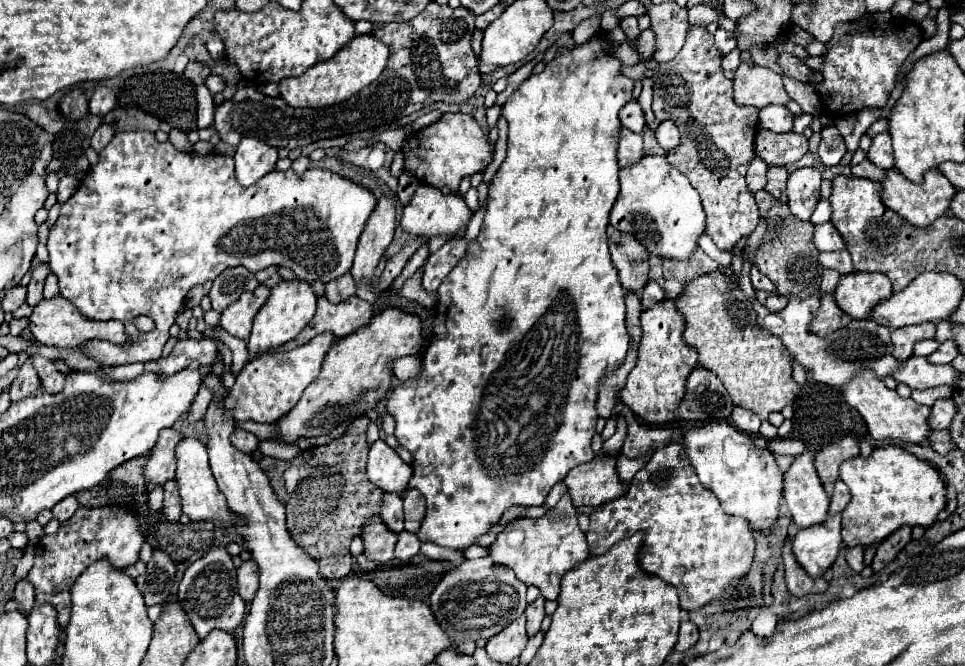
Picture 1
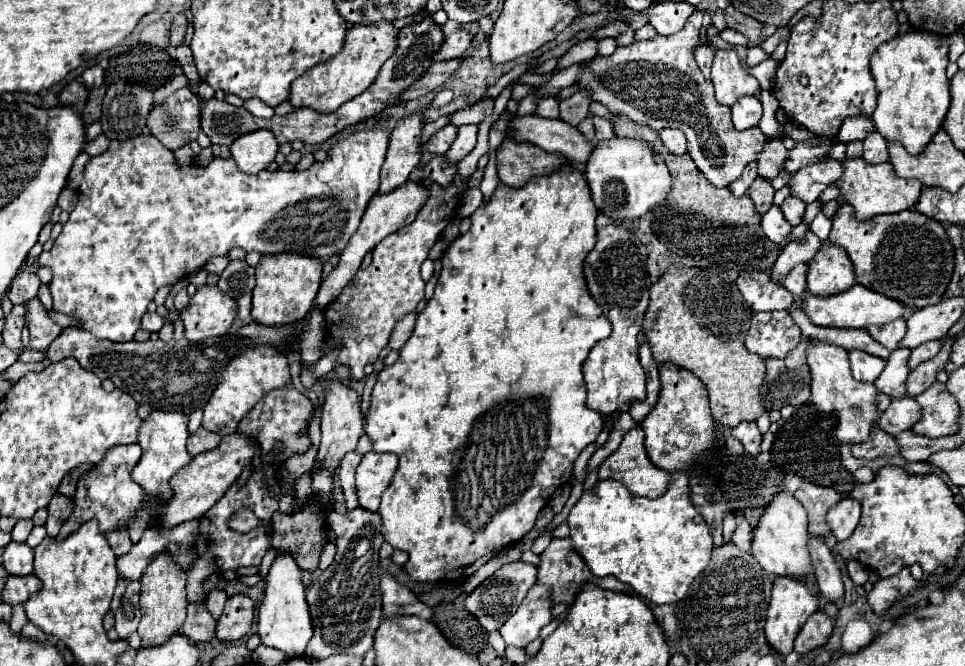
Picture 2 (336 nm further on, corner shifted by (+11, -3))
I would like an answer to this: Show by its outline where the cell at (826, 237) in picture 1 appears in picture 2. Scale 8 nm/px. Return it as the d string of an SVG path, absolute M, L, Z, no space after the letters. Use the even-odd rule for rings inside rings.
M772 205L764 215L762 215L762 231L764 235L778 243L778 245L786 245L790 243L790 233L792 233L792 225L784 219L782 209L778 205Z

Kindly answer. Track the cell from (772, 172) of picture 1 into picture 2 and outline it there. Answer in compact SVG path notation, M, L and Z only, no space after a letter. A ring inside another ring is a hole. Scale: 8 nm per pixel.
M756 177L756 181L754 181L752 187L748 189L748 197L754 201L756 211L758 211L760 215L764 215L764 213L770 209L770 205L772 205L774 187L772 187L772 183L770 183L768 179Z

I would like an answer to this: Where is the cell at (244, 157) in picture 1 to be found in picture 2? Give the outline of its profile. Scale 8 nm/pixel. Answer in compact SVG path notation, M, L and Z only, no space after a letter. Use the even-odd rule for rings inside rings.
M258 129L258 131L238 137L230 145L230 151L232 151L232 157L242 173L256 175L256 173L264 171L274 161L278 143L270 131Z

